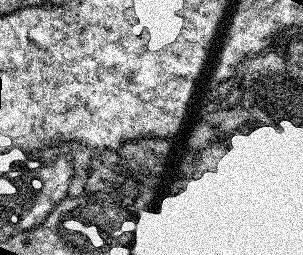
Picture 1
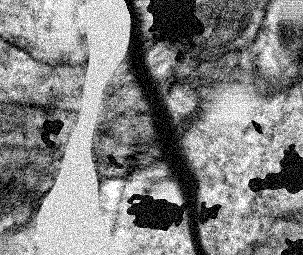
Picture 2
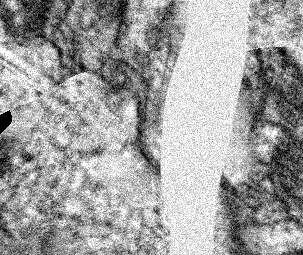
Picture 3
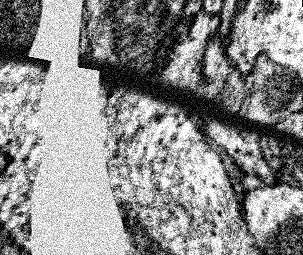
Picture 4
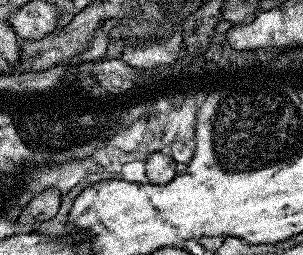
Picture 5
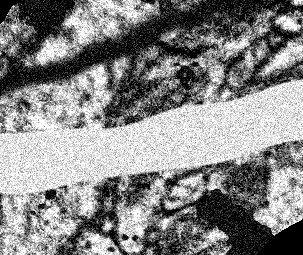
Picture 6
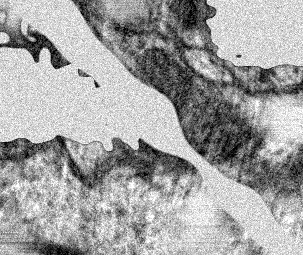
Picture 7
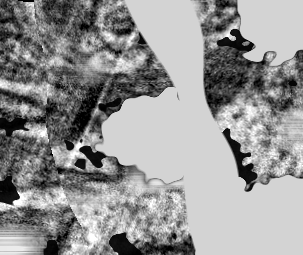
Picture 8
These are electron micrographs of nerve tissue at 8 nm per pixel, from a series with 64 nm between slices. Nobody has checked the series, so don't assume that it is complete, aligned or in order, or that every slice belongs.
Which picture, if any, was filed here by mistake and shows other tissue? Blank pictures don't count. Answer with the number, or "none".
5

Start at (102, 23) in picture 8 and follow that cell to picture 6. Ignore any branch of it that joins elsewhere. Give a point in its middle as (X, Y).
(185, 230)

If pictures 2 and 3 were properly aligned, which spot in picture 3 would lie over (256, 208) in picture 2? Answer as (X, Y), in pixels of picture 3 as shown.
(63, 217)

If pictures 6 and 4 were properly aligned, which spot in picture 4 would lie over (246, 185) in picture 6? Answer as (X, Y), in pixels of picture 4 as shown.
(285, 81)

